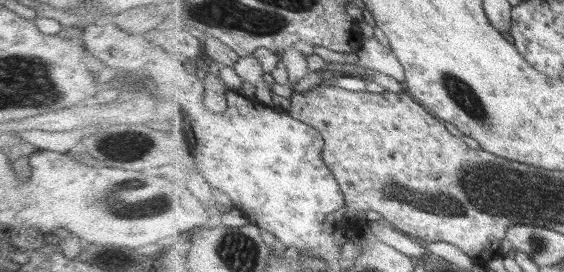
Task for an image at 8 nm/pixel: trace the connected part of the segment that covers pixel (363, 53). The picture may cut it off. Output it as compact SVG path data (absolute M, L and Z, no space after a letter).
M374 37L361 39L361 46L355 54L359 58L356 63L360 68L373 69L395 77L399 82L405 82L402 64L392 50L386 49Z

